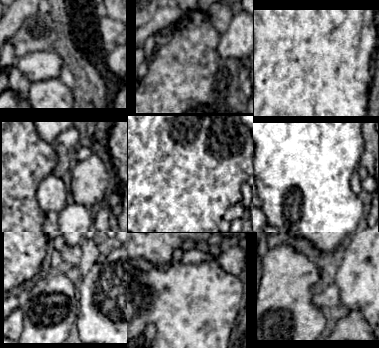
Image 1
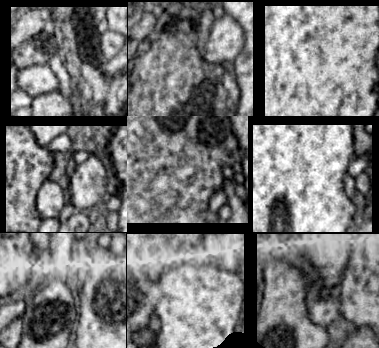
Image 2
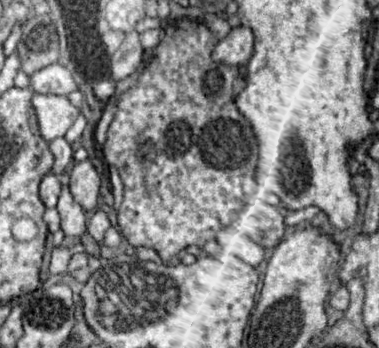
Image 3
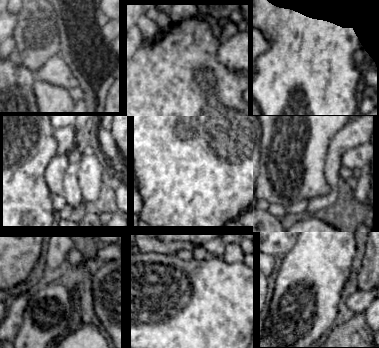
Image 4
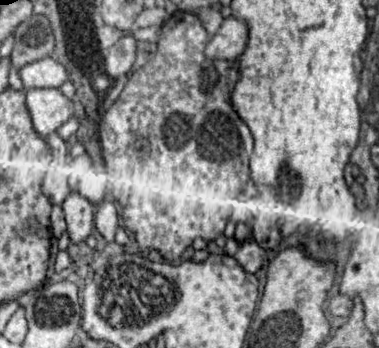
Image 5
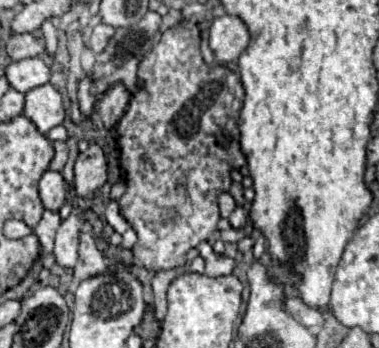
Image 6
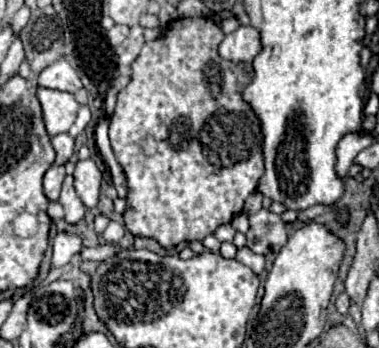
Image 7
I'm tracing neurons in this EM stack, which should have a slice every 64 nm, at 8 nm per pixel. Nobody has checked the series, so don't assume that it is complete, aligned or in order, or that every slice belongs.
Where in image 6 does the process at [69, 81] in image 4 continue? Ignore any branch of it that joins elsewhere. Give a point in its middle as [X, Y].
[29, 73]

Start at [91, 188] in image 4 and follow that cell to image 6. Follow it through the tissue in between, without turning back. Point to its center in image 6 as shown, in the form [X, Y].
[91, 167]

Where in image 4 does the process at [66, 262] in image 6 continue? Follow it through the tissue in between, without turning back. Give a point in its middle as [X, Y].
[72, 191]

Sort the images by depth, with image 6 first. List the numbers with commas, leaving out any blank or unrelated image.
6, 2, 1, 5, 3, 7, 4

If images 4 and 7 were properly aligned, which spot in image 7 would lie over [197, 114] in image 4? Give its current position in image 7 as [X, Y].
[202, 110]

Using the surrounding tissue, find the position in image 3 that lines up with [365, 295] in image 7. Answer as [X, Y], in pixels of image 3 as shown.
[367, 290]

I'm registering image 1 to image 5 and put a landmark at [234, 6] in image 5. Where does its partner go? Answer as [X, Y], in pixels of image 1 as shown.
[248, 4]

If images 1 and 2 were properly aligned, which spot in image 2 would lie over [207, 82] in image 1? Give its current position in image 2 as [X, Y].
[193, 86]

